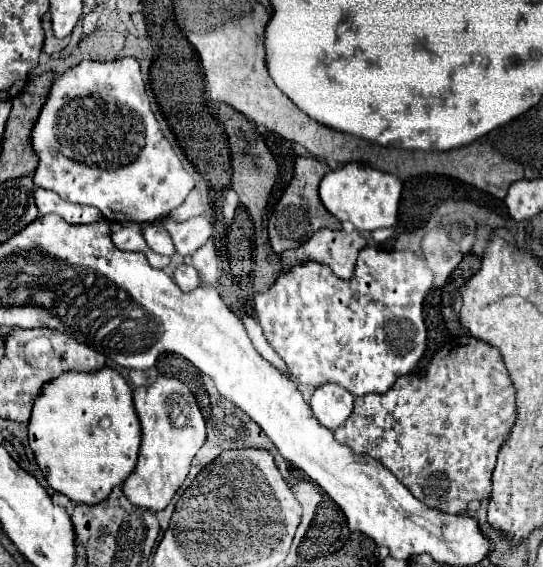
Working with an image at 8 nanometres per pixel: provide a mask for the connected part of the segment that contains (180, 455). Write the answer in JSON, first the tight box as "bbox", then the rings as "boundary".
{"bbox":[123,377,205,511],"boundary":[[[157,377],[149,387],[133,389],[133,403],[143,429],[139,459],[133,473],[123,483],[123,493],[137,507],[161,511],[169,505],[179,485],[185,481],[191,459],[205,443],[205,419],[197,407],[193,393],[179,379]]]}

